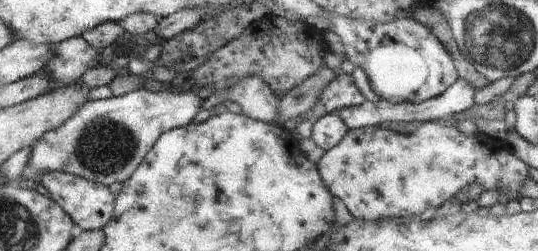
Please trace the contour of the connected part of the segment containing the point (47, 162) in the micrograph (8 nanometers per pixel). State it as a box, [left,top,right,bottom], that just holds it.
[22,89,203,191]

